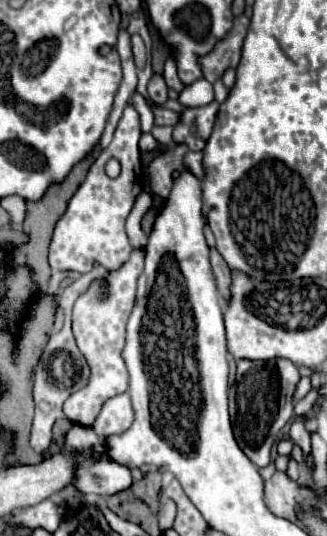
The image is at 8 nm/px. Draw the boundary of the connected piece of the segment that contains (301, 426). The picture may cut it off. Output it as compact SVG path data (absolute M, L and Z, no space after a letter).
M295 421L291 423L291 431L289 431L293 443L297 443L301 449L303 449L303 455L305 459L311 455L311 439L309 439L309 433L305 429L305 421Z

